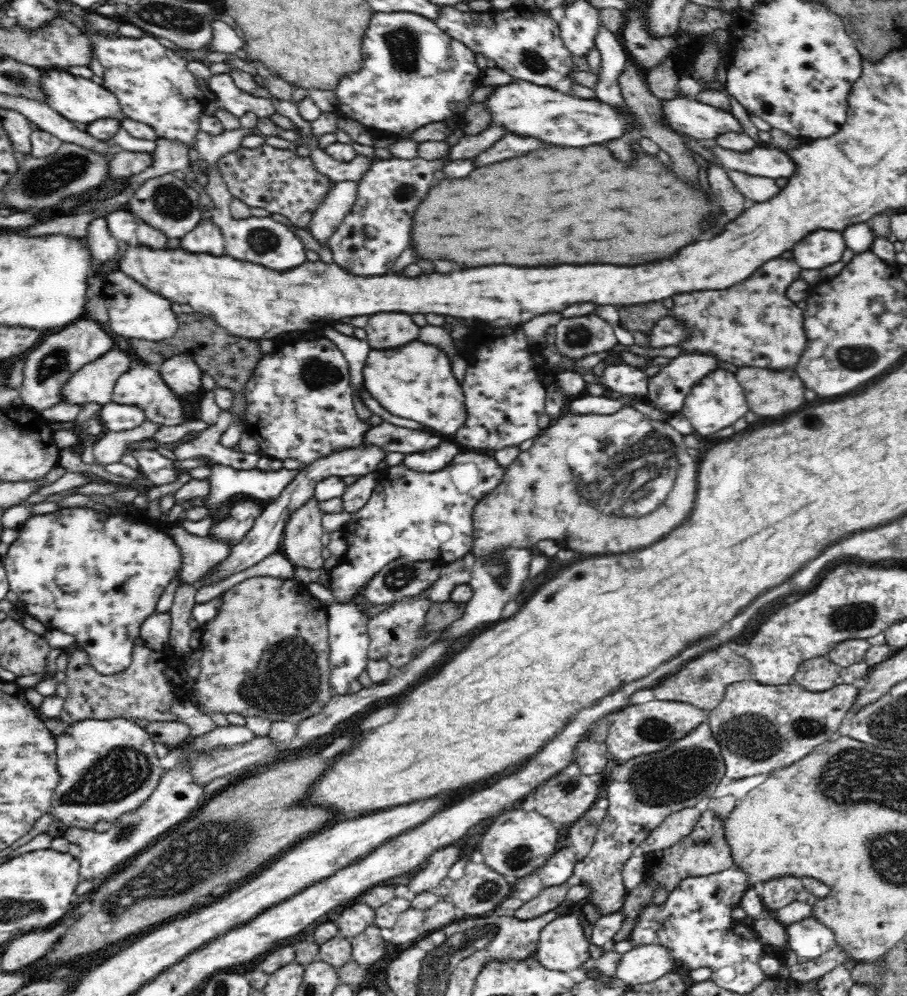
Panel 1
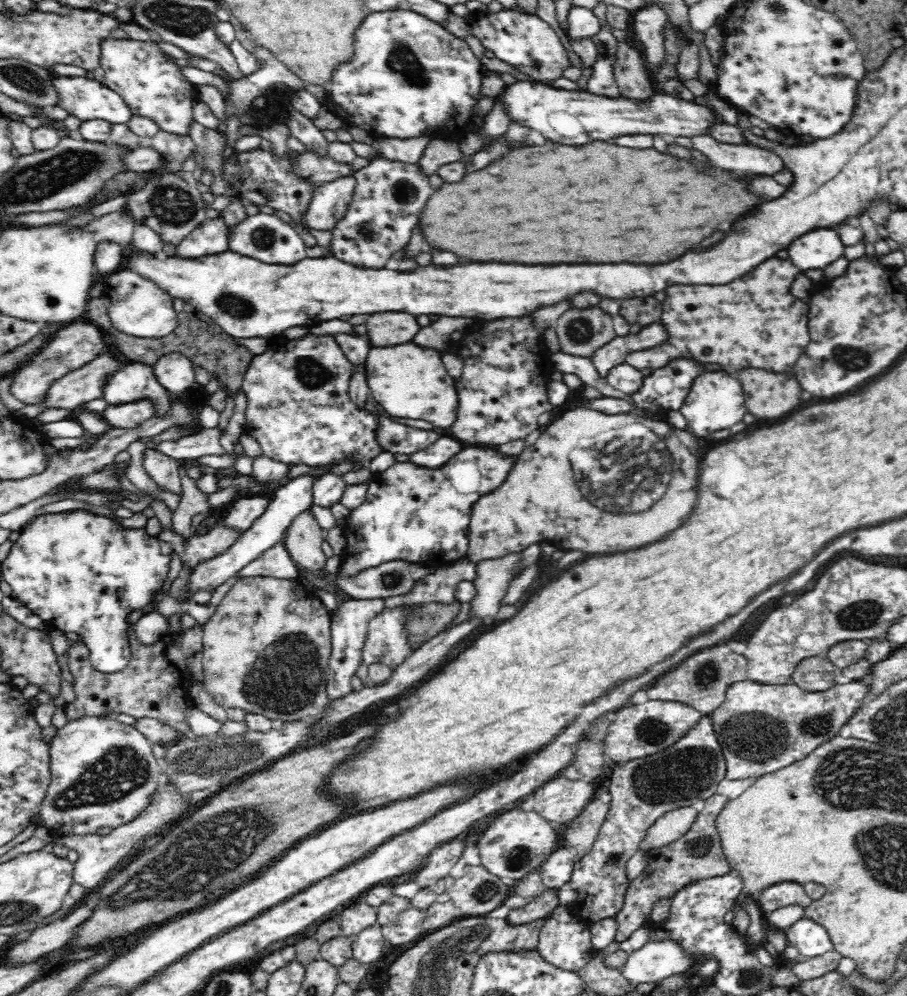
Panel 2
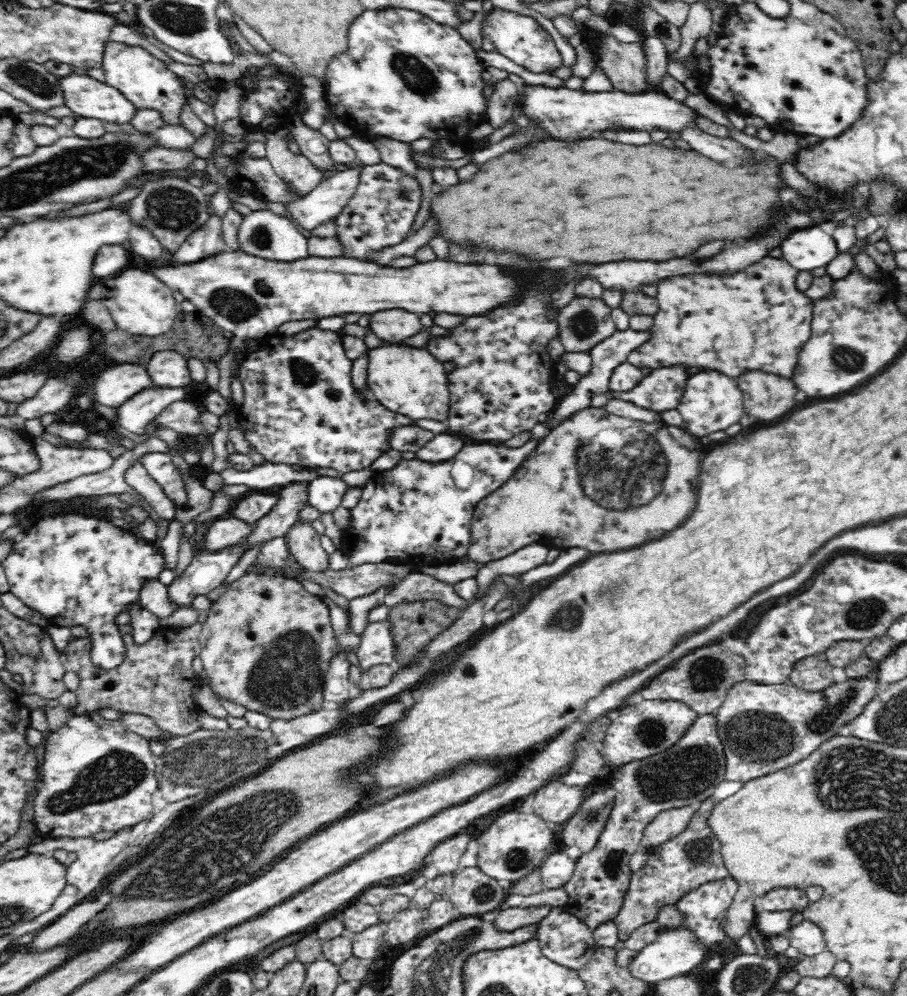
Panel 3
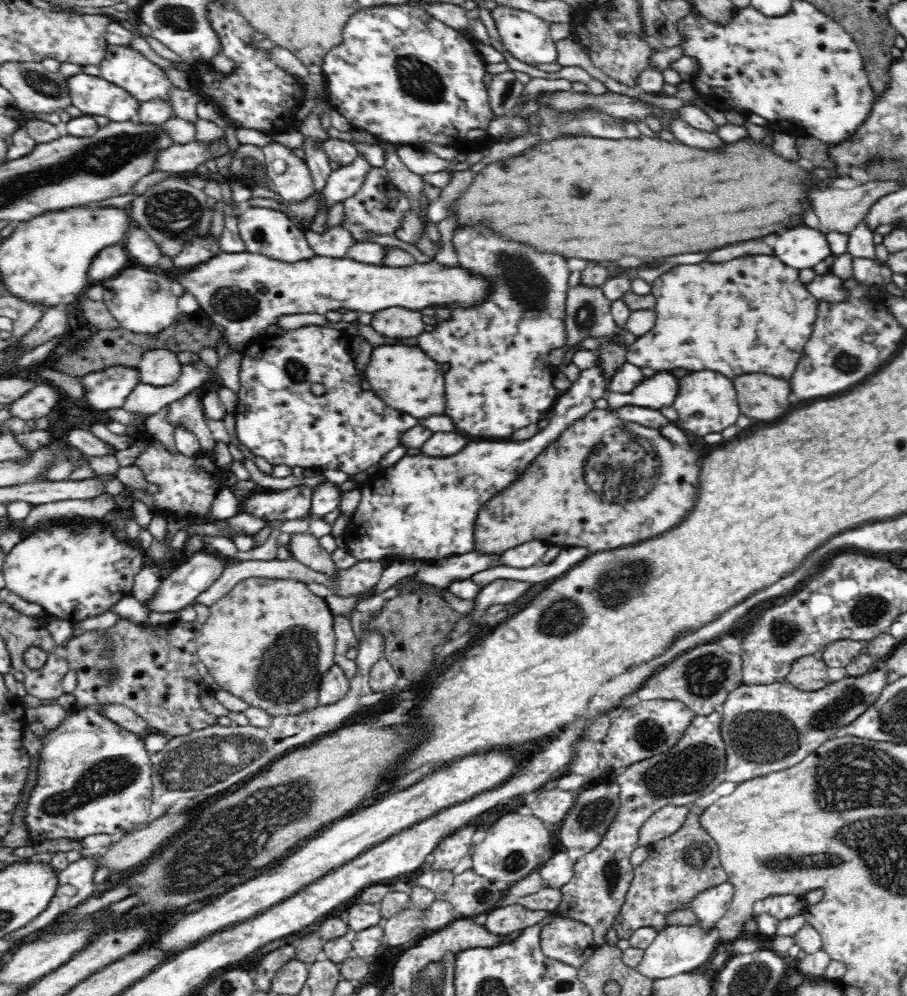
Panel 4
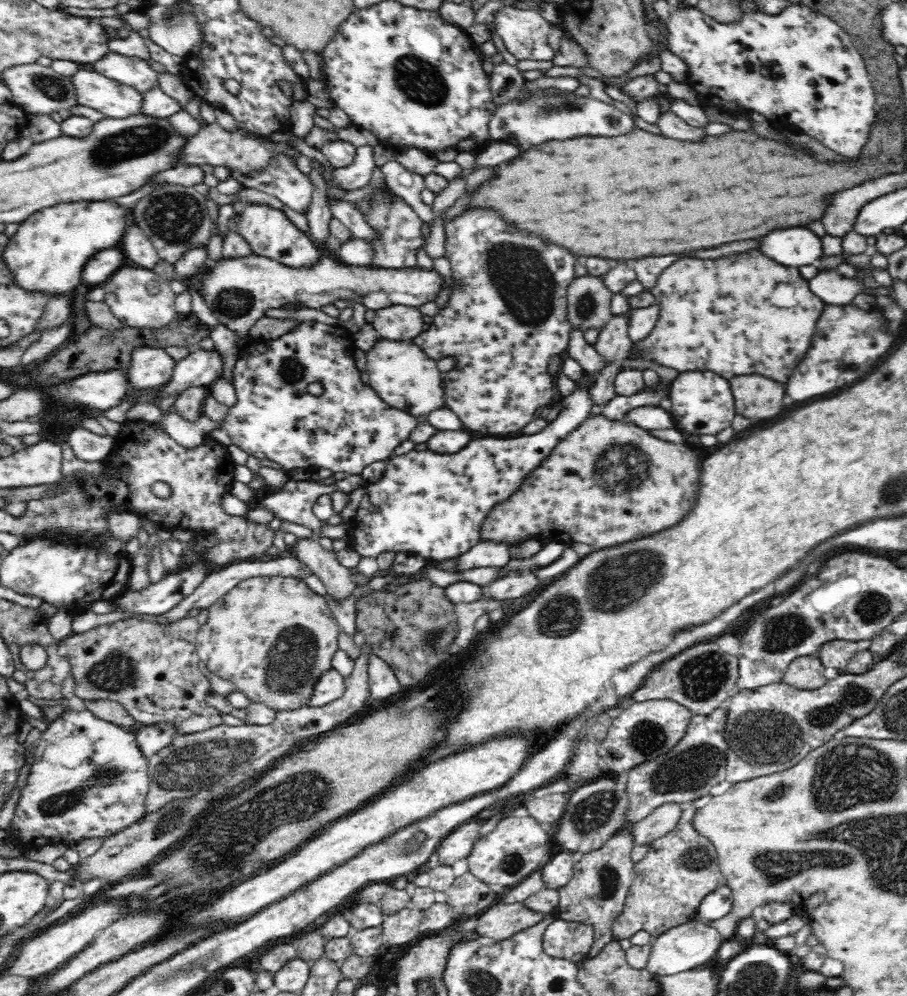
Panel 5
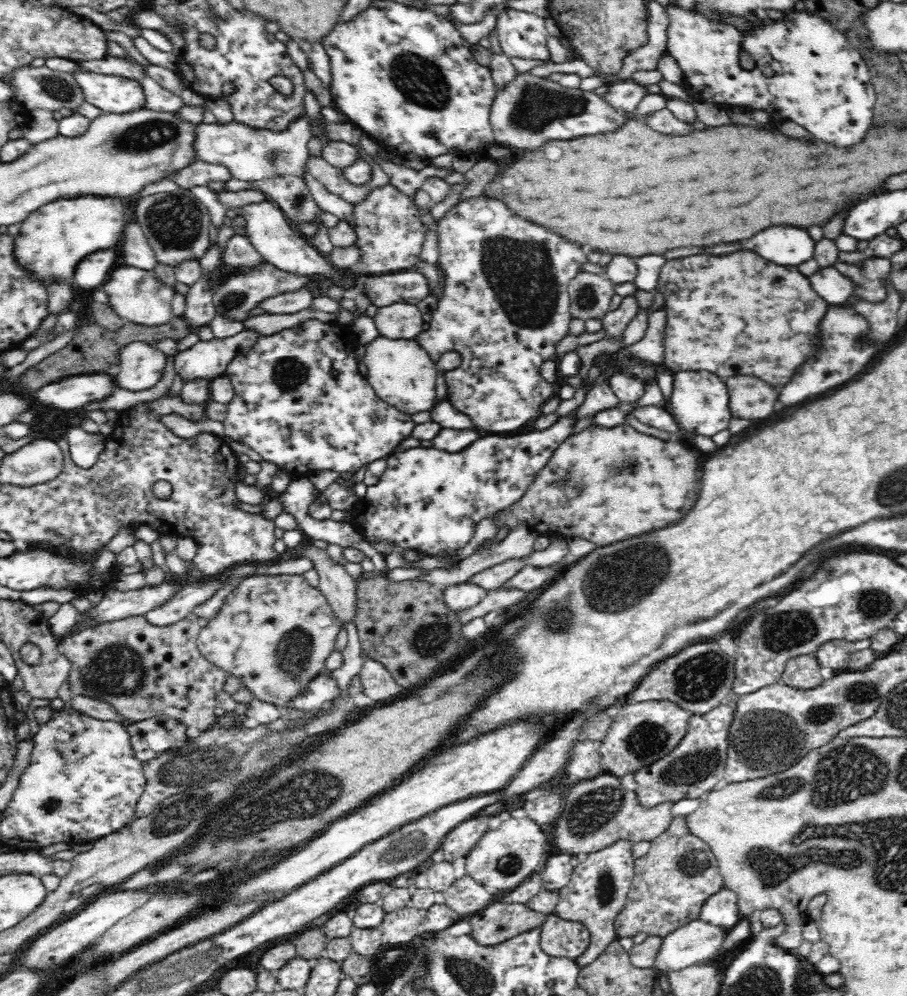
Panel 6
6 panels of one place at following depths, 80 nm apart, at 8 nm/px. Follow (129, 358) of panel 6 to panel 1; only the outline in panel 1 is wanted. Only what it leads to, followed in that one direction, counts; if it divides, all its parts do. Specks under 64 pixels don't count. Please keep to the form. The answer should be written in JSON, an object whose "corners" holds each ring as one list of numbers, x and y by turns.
{"corners":[[174,355,157,366,162,381,176,395,196,393,202,388,202,371,187,355]]}

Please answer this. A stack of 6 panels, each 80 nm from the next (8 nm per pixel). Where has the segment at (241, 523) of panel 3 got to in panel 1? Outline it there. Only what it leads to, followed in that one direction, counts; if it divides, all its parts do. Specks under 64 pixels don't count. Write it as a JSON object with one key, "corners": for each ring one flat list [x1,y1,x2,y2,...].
{"corners":[[170,524,164,525,163,534,172,539,180,551,179,581,192,583,217,562,229,555,230,543,214,535,196,535]]}

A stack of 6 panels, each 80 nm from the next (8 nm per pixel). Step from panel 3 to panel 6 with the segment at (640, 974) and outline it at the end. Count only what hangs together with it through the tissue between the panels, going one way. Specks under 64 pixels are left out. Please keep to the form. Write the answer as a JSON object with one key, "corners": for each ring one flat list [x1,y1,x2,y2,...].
{"corners":[[701,918,664,936,654,968,672,972,710,960,722,953,728,929,704,922]]}

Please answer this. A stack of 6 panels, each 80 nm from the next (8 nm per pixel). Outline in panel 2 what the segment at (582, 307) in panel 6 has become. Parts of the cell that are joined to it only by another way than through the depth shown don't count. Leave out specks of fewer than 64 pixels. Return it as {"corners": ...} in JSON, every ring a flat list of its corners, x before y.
{"corners":[[588,306,588,308,569,308,556,322,551,325,557,332,560,350,576,356,591,357,592,353,598,350,602,345,610,342,616,335,614,333,614,324,610,314,598,306]]}

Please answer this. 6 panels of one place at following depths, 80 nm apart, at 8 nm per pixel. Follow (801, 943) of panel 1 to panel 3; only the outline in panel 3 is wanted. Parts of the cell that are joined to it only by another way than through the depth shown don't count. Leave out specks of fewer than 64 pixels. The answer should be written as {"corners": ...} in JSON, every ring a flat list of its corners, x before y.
{"corners":[[802,920,791,926,785,933,790,945,805,955,815,955,826,951,826,943,822,931,809,920]]}

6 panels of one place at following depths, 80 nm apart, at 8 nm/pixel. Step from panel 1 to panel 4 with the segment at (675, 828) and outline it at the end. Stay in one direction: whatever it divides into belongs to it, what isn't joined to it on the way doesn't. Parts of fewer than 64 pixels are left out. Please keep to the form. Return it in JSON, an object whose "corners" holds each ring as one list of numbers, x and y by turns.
{"corners":[[662,805,662,808,654,812,640,826,637,832,637,846,648,848,653,842,666,838,670,833,676,832,686,818,688,809,688,805]]}

